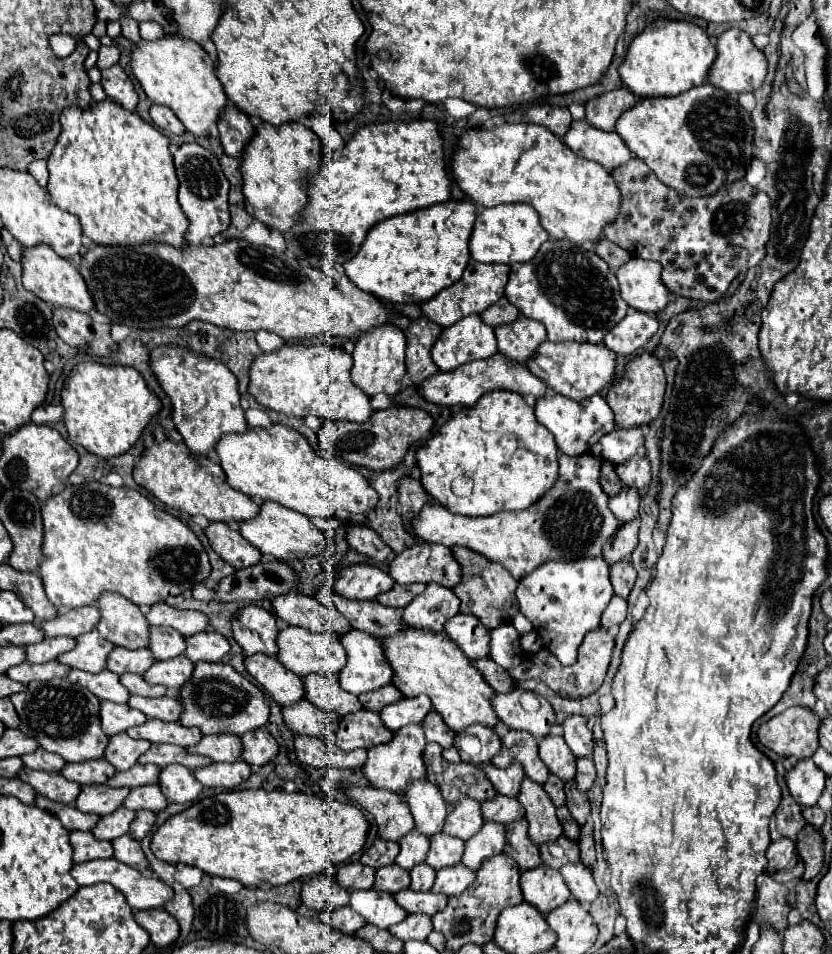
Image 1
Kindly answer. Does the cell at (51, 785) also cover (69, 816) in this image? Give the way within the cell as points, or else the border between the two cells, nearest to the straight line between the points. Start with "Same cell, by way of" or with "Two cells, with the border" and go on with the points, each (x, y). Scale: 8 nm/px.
Two cells, with the border (37, 795), (45, 796), (50, 800), (54, 800), (54, 802), (61, 802), (62, 804), (69, 804), (70, 806), (75, 806)

